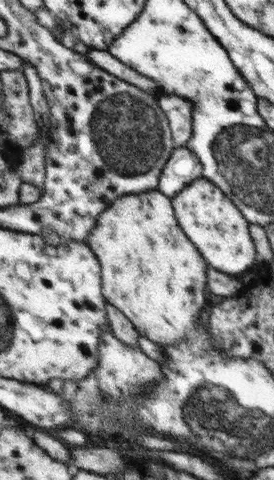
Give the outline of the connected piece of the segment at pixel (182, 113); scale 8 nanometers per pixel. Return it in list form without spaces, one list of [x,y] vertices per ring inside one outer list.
[[[161,93],[159,104],[167,114],[175,146],[185,146],[191,138],[192,104],[184,98]]]

